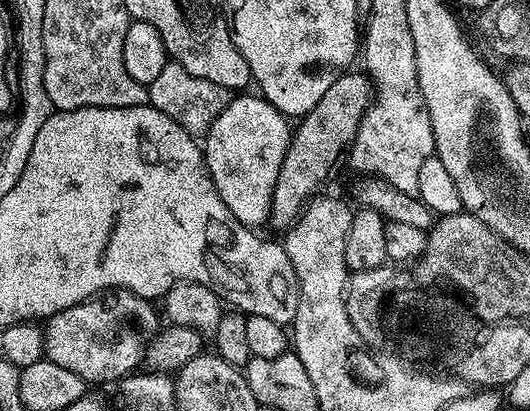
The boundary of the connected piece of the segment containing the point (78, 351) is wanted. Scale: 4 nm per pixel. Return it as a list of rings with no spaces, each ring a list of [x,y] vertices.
[[[126,289],[103,293],[52,315],[45,323],[45,358],[61,369],[77,373],[88,385],[111,383],[138,372],[144,366],[147,346],[161,330],[156,304]]]

